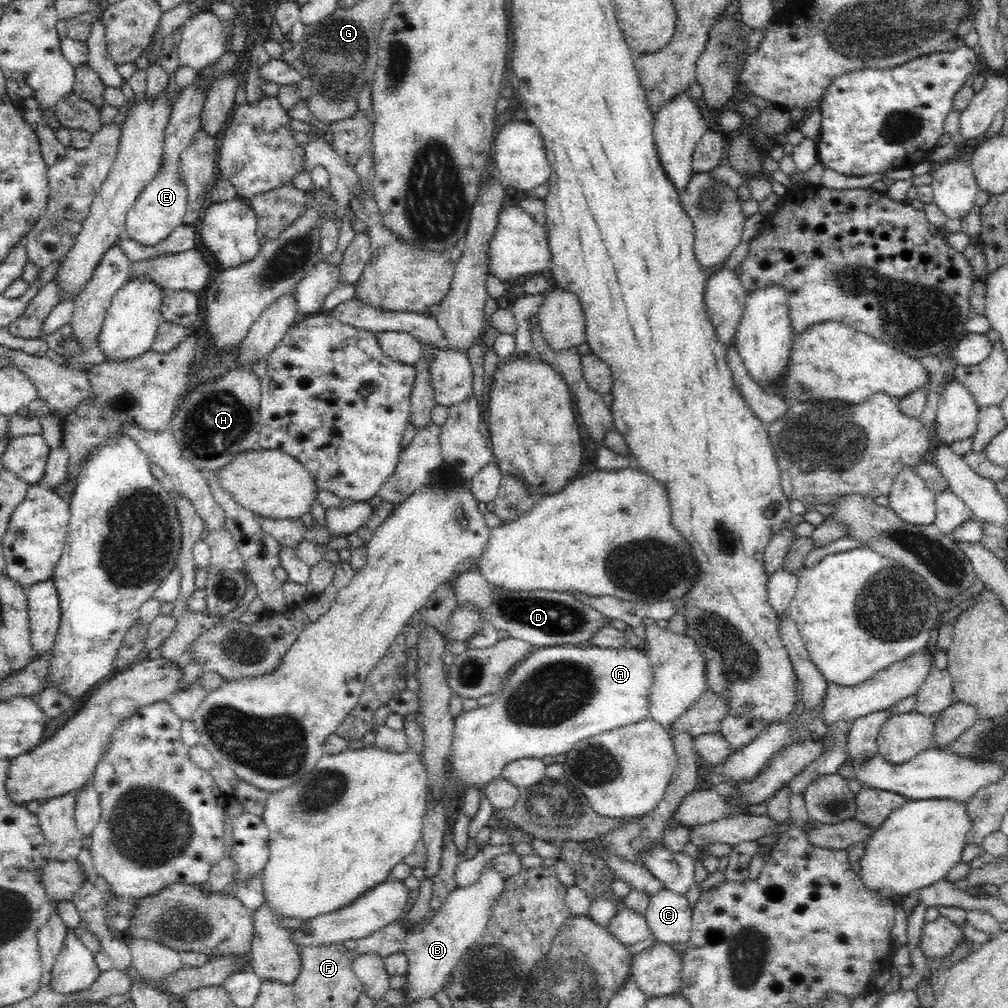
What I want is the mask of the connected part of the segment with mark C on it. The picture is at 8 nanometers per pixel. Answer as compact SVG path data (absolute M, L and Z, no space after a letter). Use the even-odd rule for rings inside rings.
M660 887L650 897L644 915L656 941L674 946L688 943L692 933L693 906L686 894Z

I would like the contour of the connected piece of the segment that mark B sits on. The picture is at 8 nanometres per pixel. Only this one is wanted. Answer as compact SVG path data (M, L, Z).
M487 863L474 884L457 886L450 892L422 933L409 934L402 950L408 957L406 987L410 989L410 1002L407 1004L434 995L440 986L444 986L445 976L455 967L460 956L477 942L488 926L492 916L492 904L504 892L505 883L505 877L497 872L492 864Z

